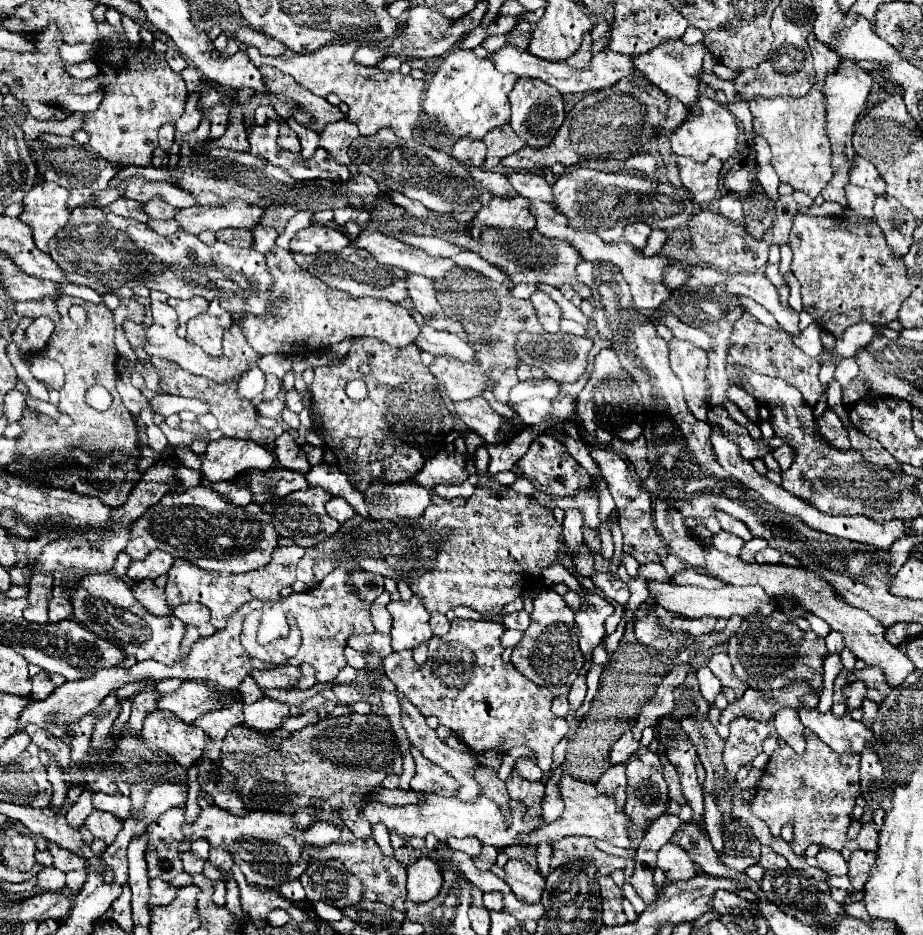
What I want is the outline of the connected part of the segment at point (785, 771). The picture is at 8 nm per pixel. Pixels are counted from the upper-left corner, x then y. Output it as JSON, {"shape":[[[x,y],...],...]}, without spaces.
{"shape":[[[805,730],[805,738],[807,750],[801,756],[790,746],[781,746],[773,752],[751,804],[751,812],[769,826],[773,836],[779,836],[785,824],[793,826],[793,842],[789,846],[801,856],[811,844],[823,844],[833,850],[845,848],[849,816],[859,796],[859,756],[835,754],[809,730]]]}

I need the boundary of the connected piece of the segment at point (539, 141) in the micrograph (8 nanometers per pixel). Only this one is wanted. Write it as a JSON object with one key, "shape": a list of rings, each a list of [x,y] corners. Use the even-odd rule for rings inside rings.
{"shape":[[[519,78],[515,88],[509,94],[511,100],[511,128],[525,140],[529,148],[545,148],[545,144],[551,144],[553,136],[557,134],[557,128],[561,128],[565,120],[565,108],[561,92],[549,84],[545,84],[539,78]]]}

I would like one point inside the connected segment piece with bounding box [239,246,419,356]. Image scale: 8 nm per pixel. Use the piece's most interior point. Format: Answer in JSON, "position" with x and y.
{"position":[313,316]}

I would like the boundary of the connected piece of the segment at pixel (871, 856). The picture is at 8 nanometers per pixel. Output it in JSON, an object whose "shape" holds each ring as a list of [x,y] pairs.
{"shape":[[[869,850],[851,852],[849,878],[851,878],[851,884],[855,890],[863,890],[865,880],[869,878],[869,868],[873,868],[873,860],[877,860],[875,852],[869,852]]]}

